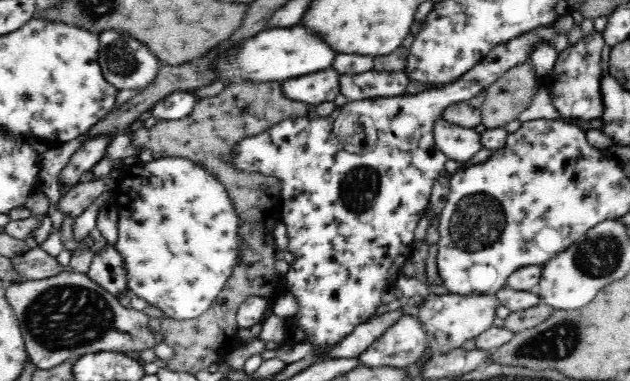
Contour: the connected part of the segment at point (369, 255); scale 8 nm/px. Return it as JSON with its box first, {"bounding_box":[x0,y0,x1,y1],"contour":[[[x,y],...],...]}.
{"bounding_box":[233,25,554,362],"contour":[[[548,25],[547,27],[540,27],[534,29],[527,35],[514,37],[509,41],[496,45],[492,50],[483,58],[483,60],[475,64],[475,66],[460,79],[457,79],[454,83],[444,84],[442,87],[429,88],[421,90],[419,93],[406,93],[400,96],[384,96],[374,97],[364,100],[354,100],[346,102],[341,107],[336,107],[328,116],[296,116],[294,118],[286,118],[280,120],[278,124],[271,126],[266,132],[261,132],[256,136],[251,136],[242,139],[235,148],[233,154],[233,162],[237,164],[241,170],[248,170],[251,172],[258,172],[259,176],[272,176],[279,180],[279,192],[280,192],[280,204],[281,204],[281,220],[286,225],[286,234],[288,237],[288,243],[286,250],[290,252],[294,259],[288,264],[289,269],[283,278],[283,282],[286,291],[293,294],[297,302],[296,313],[283,319],[284,328],[292,330],[296,329],[302,331],[304,337],[300,340],[295,339],[295,335],[285,334],[289,336],[284,344],[295,345],[296,343],[310,343],[312,345],[312,355],[315,357],[316,362],[326,361],[332,359],[331,350],[342,340],[345,339],[353,330],[354,327],[360,323],[366,322],[369,318],[376,316],[377,309],[382,302],[380,296],[388,290],[389,287],[393,287],[401,274],[401,268],[404,266],[404,262],[409,260],[410,254],[412,254],[413,242],[412,234],[416,230],[416,225],[423,218],[424,208],[428,206],[428,200],[430,200],[430,194],[432,192],[433,184],[436,179],[440,177],[440,174],[444,172],[444,164],[449,159],[438,147],[434,138],[434,124],[442,116],[444,109],[448,108],[451,104],[459,103],[462,101],[470,101],[475,98],[476,94],[486,90],[490,84],[496,82],[498,78],[504,72],[516,66],[516,64],[522,64],[522,62],[529,61],[528,52],[532,50],[532,44],[536,40],[541,38],[552,38],[554,34],[554,27]]]}

